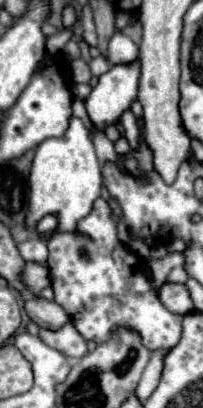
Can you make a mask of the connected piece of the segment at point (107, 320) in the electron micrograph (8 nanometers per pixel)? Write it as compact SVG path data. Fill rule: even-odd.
M99 198L89 216L79 220L77 232L55 234L49 238L51 282L55 302L71 314L73 324L85 338L107 340L113 326L133 328L145 340L149 350L173 348L181 338L181 318L171 314L149 288L147 268L139 256L131 254L117 240L117 226L111 220L109 204Z

